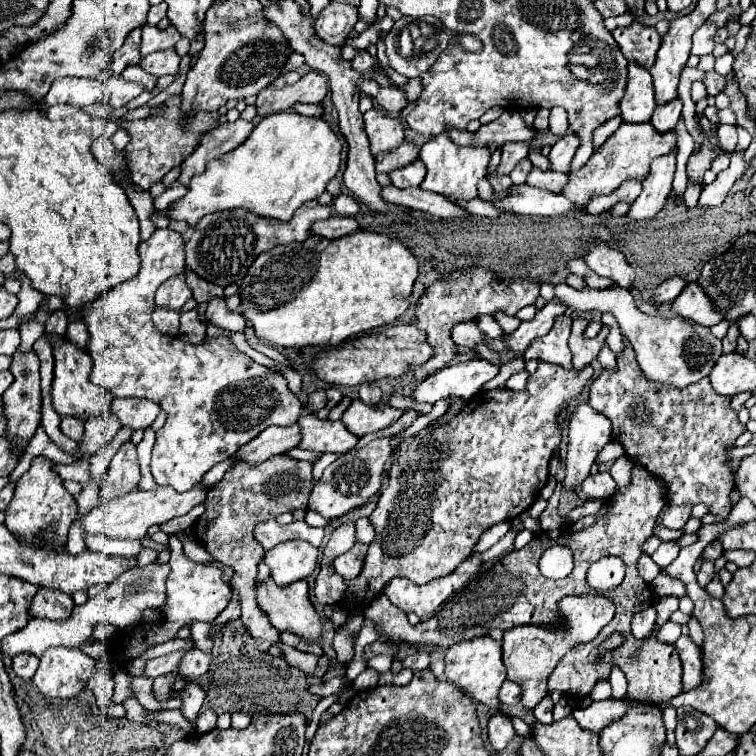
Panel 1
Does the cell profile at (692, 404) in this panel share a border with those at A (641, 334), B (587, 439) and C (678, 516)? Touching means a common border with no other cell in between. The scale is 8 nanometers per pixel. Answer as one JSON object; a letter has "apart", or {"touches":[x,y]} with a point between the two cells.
{"A":{"touches":[656,381]},"B":{"touches":[603,415]},"C":{"touches":[679,504]}}

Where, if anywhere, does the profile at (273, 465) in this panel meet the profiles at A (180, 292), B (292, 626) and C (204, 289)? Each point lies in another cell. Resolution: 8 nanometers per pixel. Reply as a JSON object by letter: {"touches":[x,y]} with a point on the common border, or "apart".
{"A":"apart","B":{"touches":[262,610]},"C":"apart"}

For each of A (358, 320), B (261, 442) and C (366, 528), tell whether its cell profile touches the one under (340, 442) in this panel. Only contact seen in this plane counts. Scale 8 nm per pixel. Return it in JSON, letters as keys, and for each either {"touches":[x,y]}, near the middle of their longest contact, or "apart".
{"A":"apart","B":{"touches":[300,433]},"C":"apart"}

